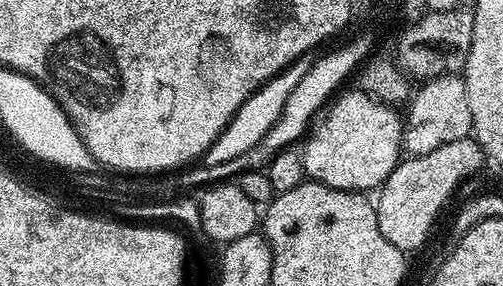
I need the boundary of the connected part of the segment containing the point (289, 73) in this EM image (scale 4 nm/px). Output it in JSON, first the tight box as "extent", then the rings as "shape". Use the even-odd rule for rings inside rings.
{"extent":[201,52,312,167],"shape":[[[311,52],[300,55],[300,59],[293,61],[287,69],[277,73],[268,84],[262,85],[255,93],[252,93],[240,107],[240,111],[236,111],[236,115],[230,120],[228,127],[224,127],[224,131],[220,131],[220,135],[202,154],[201,164],[217,167],[220,163],[228,163],[228,159],[236,159],[236,155],[244,155],[244,151],[252,151],[252,147],[256,147],[256,143],[260,143],[264,139],[265,133],[280,119],[288,97],[298,86],[300,79],[303,79],[304,75],[308,75],[308,71],[312,71],[312,65]]]}

